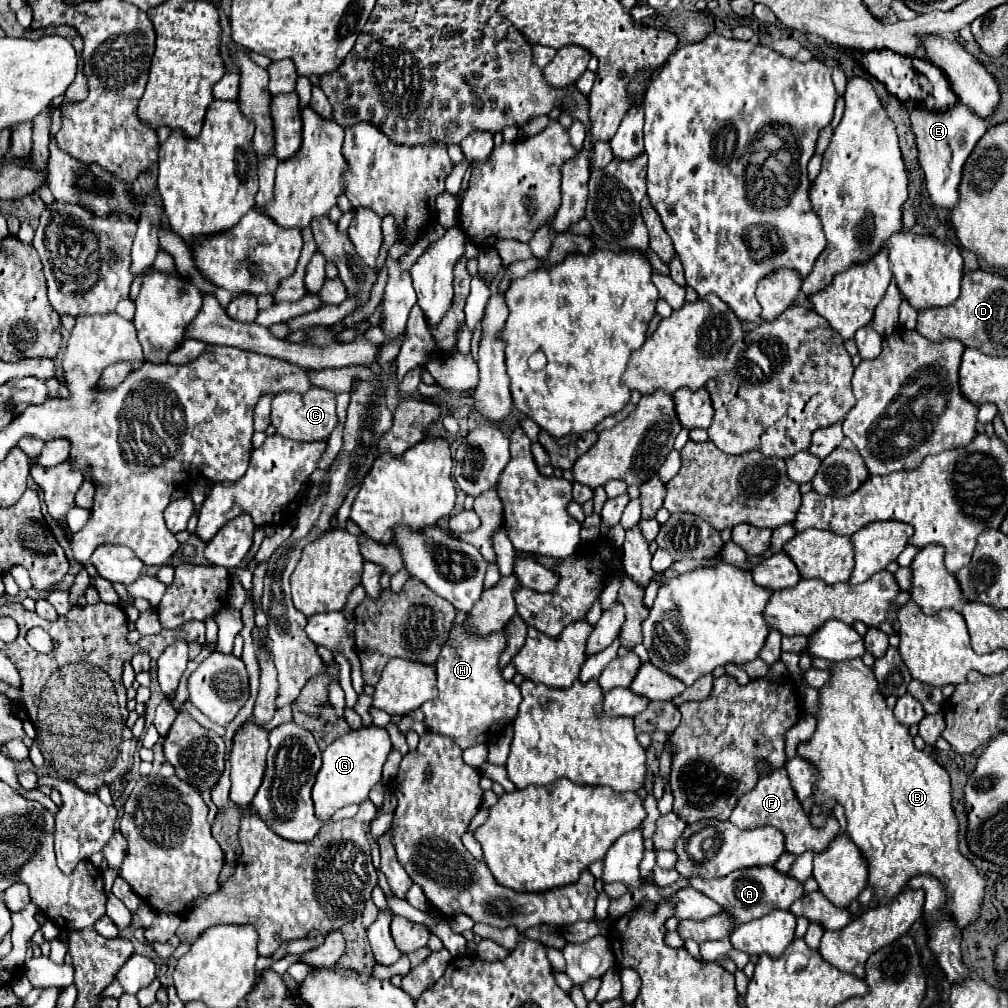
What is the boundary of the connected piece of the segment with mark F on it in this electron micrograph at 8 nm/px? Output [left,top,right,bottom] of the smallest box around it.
[730,769,840,855]

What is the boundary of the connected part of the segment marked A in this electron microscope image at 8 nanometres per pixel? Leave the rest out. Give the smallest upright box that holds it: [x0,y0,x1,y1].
[690,867,802,923]

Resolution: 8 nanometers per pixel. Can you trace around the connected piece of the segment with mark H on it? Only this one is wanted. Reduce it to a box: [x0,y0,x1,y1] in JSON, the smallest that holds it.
[420,617,522,749]

